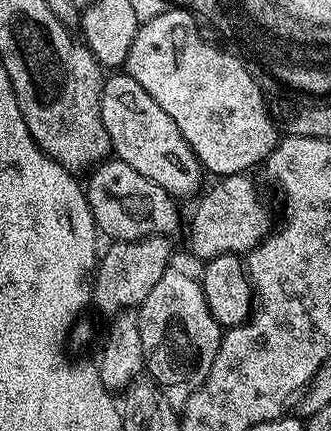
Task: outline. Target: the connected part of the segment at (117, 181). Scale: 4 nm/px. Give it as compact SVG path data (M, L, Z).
M107 158L101 164L96 164L89 169L86 178L87 180L84 180L86 201L92 210L92 218L98 226L98 231L103 237L111 236L109 239L114 242L143 240L146 236L169 237L170 232L177 230L178 208L174 205L177 204L175 197L171 196L169 192L165 192L160 186L156 186L156 182L144 178L144 174L136 174L136 170L132 170L132 166L128 166L128 162L117 158Z

